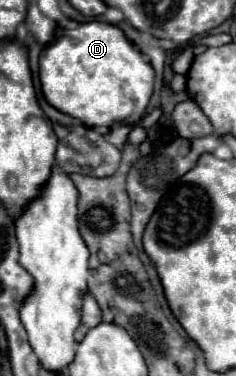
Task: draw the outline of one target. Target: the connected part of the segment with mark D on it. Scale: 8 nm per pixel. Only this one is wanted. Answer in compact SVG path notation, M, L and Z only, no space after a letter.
M93 20L73 30L63 30L63 36L51 42L41 52L39 78L41 78L43 96L53 108L81 120L85 126L91 128L91 126L111 126L111 122L137 124L151 100L155 72L151 64L143 58L139 48L125 38L121 28Z

